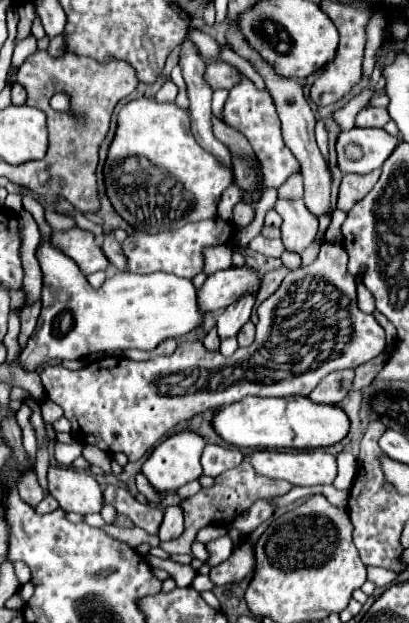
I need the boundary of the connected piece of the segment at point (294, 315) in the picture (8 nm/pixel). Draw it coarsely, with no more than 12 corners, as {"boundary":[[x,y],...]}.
{"boundary":[[341,243],[259,305],[231,357],[47,365],[71,435],[141,459],[247,395],[307,397],[381,355]]}

